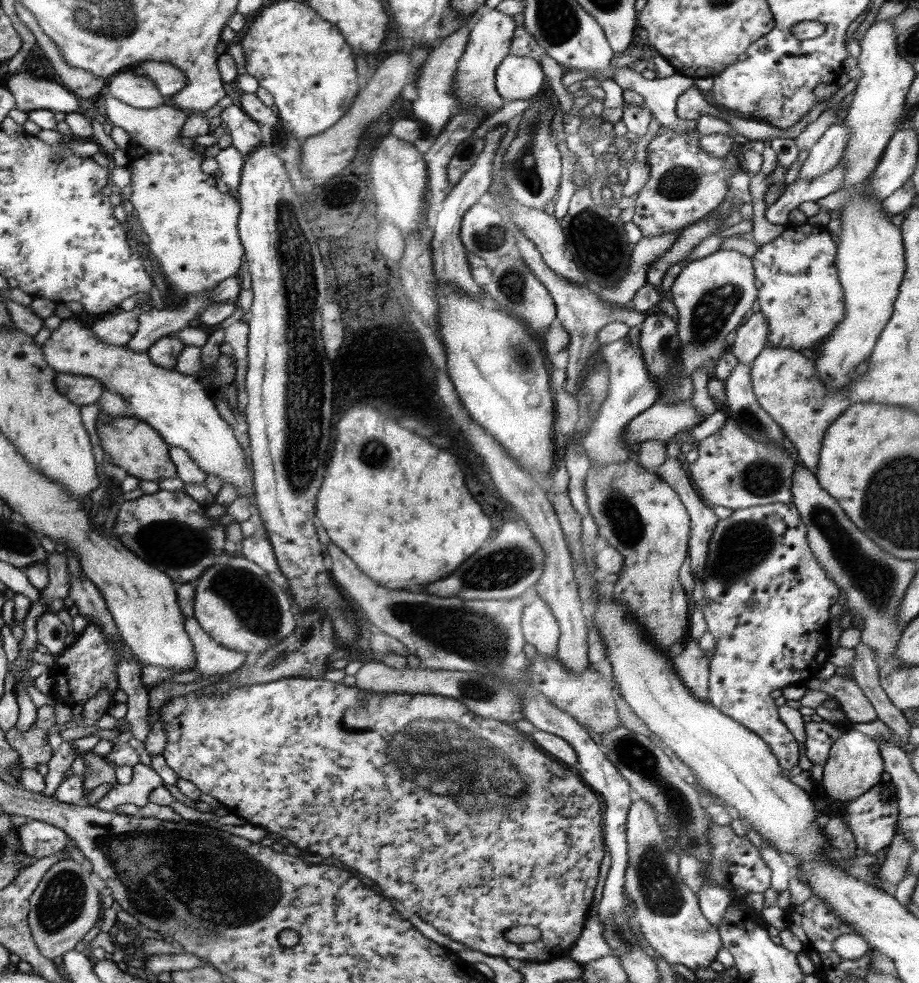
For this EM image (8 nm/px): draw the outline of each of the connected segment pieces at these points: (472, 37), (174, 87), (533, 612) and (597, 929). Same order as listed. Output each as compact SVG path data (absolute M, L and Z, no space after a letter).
M496 9L483 10L470 24L471 29L463 55L459 58L453 89L460 104L477 106L485 114L492 115L506 102L495 87L495 72L498 65L506 58L511 47L511 40L516 30L513 17Z
M142 61L134 66L133 71L138 76L145 76L153 80L160 94L166 98L175 95L186 86L187 78L184 72L167 62Z
M538 594L522 611L521 629L525 642L536 648L541 656L555 656L560 636L556 617Z
M595 916L587 919L581 932L582 936L570 948L569 958L582 964L614 954L602 937L602 931L602 923L598 922Z

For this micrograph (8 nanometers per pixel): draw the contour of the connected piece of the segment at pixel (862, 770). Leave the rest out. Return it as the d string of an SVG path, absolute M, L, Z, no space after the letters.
M852 727L834 742L823 767L823 796L841 805L859 798L861 794L882 782L881 776L884 772L883 758L877 742Z

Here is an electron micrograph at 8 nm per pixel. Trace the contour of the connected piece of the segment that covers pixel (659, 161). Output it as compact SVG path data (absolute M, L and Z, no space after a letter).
M663 130L650 141L649 155L646 162L650 165L650 173L645 186L639 191L635 200L635 213L632 222L640 228L643 236L656 236L665 232L681 230L708 214L711 214L729 196L729 178L736 174L736 169L727 169L724 158L712 157L700 147L698 130L678 135L674 130Z

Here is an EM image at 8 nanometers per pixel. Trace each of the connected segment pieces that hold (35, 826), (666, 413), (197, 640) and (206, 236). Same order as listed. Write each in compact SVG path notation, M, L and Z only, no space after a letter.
M33 819L21 821L17 830L21 851L32 860L66 849L69 838L60 828Z
M690 400L674 405L657 402L626 424L623 442L632 449L647 440L668 442L679 432L692 430L705 419L706 416L701 416Z
M185 618L185 629L193 644L196 655L195 670L199 670L201 677L212 675L226 675L234 672L249 659L245 652L236 652L224 648L212 637L204 632L199 622L192 618Z
M107 92L104 97L106 120L130 134L131 142L122 154L123 162L131 171L132 194L129 200L143 231L148 235L149 242L143 249L152 253L159 262L171 292L183 293L186 298L213 292L216 284L236 276L238 269L245 266L244 247L237 227L241 208L236 195L218 191L216 177L200 169L205 155L194 151L193 145L196 144L193 138L178 137L187 119L186 112L170 104L156 108L134 108Z

